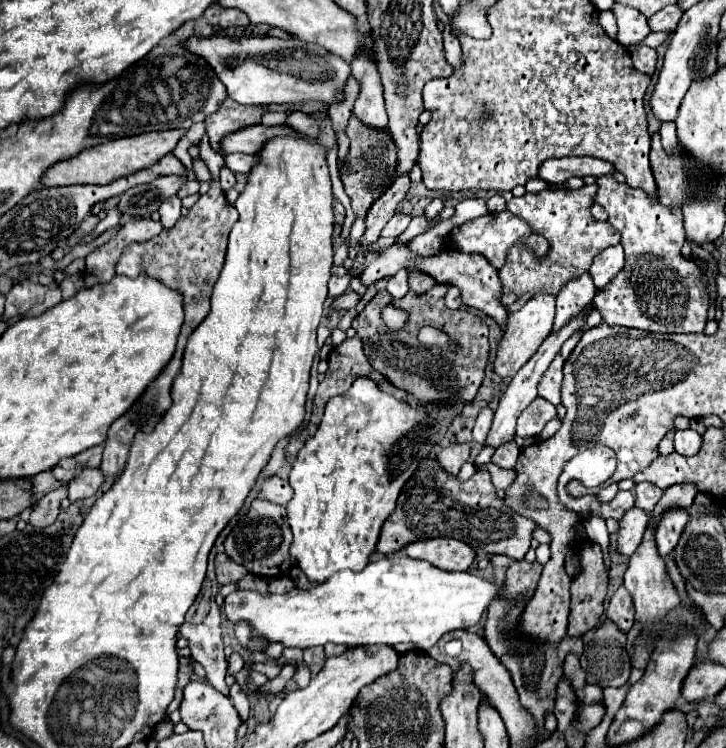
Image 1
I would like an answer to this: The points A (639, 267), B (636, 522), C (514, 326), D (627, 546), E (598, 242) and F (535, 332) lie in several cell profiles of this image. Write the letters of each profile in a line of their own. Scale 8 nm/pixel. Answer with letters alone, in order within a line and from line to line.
A
B D
C F
E

